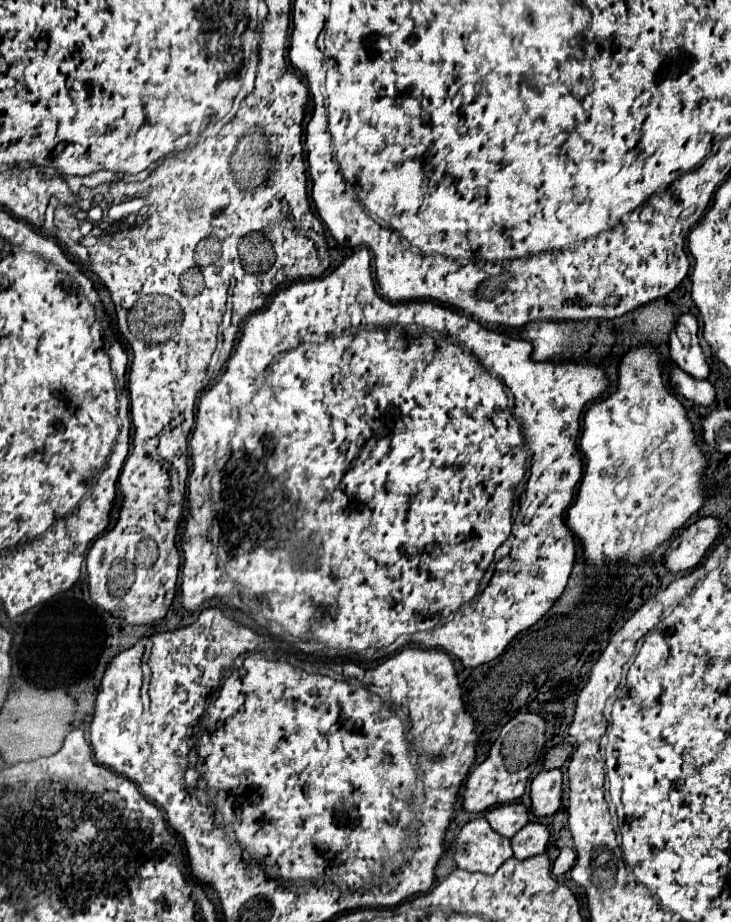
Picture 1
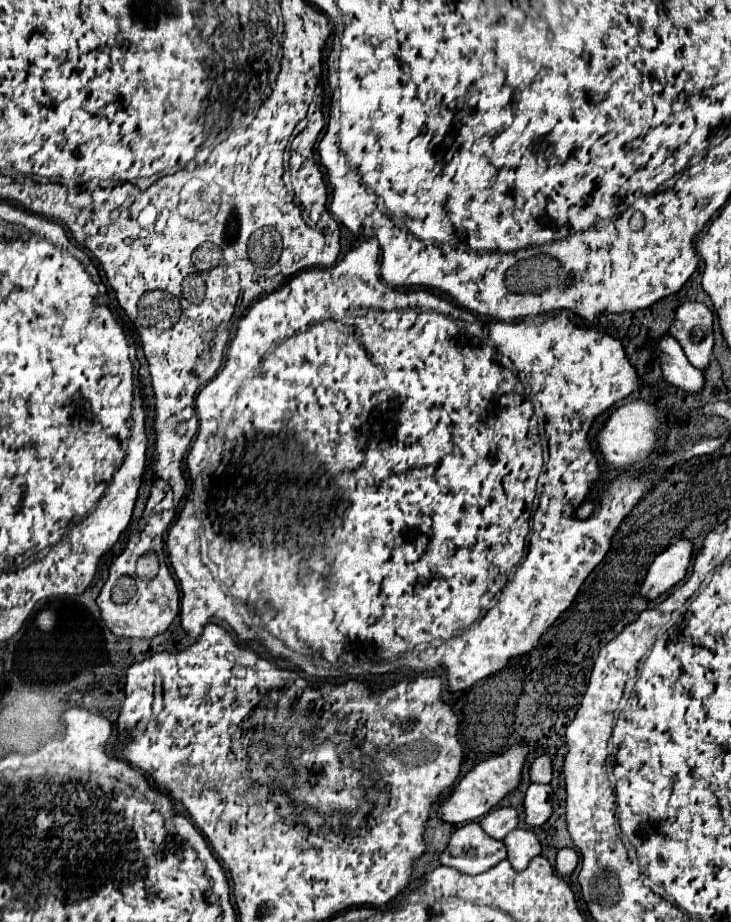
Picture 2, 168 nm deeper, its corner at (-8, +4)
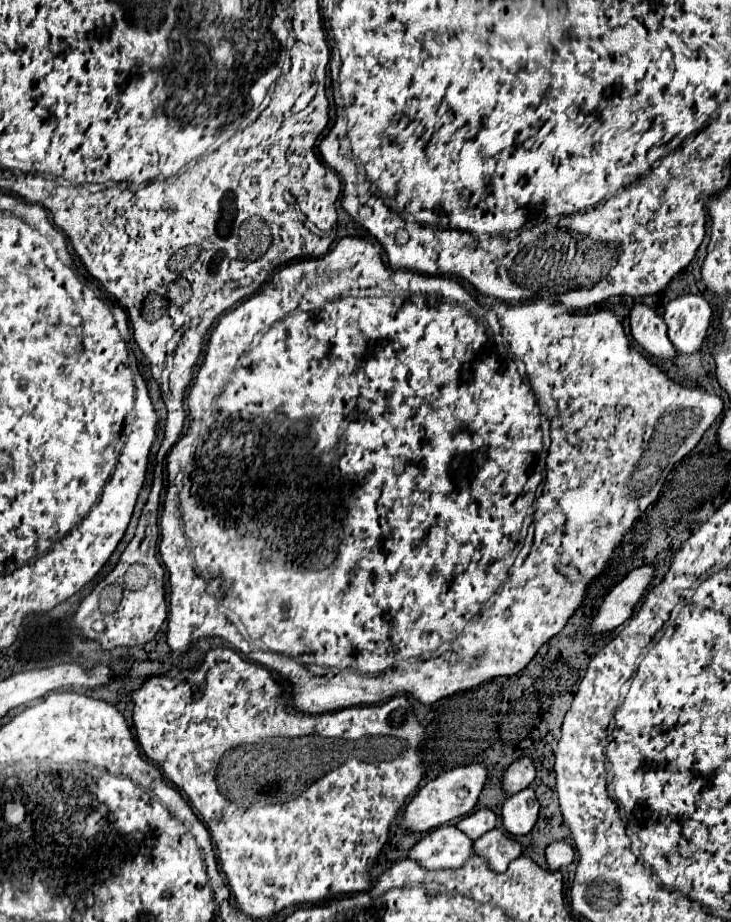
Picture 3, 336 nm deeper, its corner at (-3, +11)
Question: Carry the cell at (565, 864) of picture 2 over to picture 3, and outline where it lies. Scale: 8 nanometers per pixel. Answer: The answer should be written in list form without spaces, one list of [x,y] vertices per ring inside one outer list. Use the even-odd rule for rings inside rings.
[[[553,842],[547,846],[547,864],[549,864],[549,870],[559,870],[563,866],[569,866],[575,858],[575,852],[571,848],[571,844],[567,842]]]

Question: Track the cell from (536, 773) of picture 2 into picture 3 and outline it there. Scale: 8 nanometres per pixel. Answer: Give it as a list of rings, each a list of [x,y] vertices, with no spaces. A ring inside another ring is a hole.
[[[519,758],[515,760],[505,776],[503,776],[503,790],[509,794],[517,794],[519,790],[527,788],[535,778],[535,764],[531,758]]]

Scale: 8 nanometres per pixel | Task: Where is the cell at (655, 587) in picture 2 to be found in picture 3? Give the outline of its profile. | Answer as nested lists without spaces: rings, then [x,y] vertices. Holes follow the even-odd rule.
[[[655,564],[641,566],[629,572],[605,598],[597,616],[589,624],[589,632],[613,630],[619,624],[623,624],[633,614],[633,608],[643,598],[647,586],[653,582],[653,576],[655,576]]]

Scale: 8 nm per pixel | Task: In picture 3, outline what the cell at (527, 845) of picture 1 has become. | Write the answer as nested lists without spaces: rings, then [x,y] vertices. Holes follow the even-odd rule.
[[[495,828],[495,830],[489,830],[487,834],[483,834],[481,838],[475,840],[475,852],[479,856],[487,858],[489,866],[495,872],[505,872],[507,864],[521,856],[523,846],[515,838],[507,836],[499,828]]]

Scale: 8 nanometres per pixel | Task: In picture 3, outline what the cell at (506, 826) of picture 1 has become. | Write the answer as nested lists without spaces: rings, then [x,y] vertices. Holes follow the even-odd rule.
[[[481,808],[457,822],[457,828],[463,830],[473,840],[477,840],[479,836],[483,836],[485,832],[489,832],[495,826],[497,826],[497,814],[489,808]]]

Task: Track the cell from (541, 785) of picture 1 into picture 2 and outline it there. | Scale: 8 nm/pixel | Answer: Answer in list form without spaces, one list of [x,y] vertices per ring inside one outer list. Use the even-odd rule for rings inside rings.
[[[550,785],[528,787],[524,797],[524,821],[528,827],[540,827],[552,815],[552,801],[548,801],[548,795],[552,795]]]

